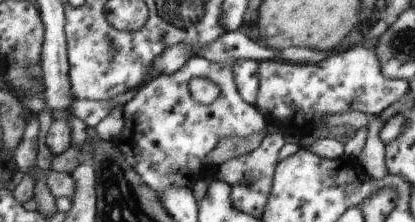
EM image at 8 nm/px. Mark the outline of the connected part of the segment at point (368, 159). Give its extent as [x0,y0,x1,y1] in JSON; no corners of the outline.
[357,115,388,180]

